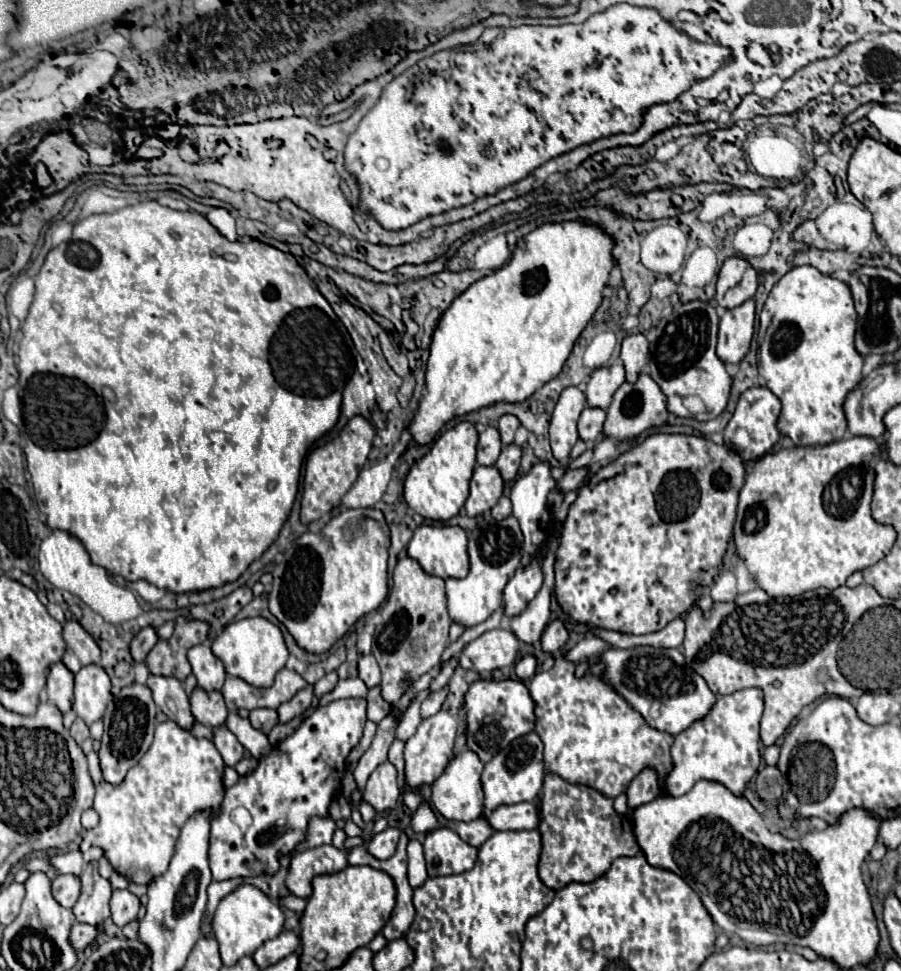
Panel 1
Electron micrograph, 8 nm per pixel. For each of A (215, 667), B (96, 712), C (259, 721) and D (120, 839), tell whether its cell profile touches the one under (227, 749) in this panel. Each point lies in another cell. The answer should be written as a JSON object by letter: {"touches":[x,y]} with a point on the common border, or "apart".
{"A":"apart","B":"apart","C":"apart","D":{"touches":[218,751]}}

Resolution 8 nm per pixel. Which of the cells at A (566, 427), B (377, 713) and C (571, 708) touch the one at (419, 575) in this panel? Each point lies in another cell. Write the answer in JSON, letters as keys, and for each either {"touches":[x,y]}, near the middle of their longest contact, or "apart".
{"A":"apart","B":{"touches":[382,696]},"C":"apart"}

